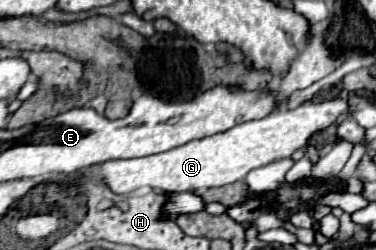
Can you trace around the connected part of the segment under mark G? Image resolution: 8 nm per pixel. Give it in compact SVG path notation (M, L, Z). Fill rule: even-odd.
M342 96L324 102L306 102L294 110L276 110L266 118L238 124L222 134L198 138L174 150L166 150L162 154L132 160L108 160L98 170L94 170L94 176L108 182L108 186L116 194L130 194L142 186L150 186L154 190L170 194L170 192L198 192L212 186L232 184L244 180L246 174L254 168L266 166L282 158L290 158L296 150L306 148L316 132L326 130L346 110L348 98Z

